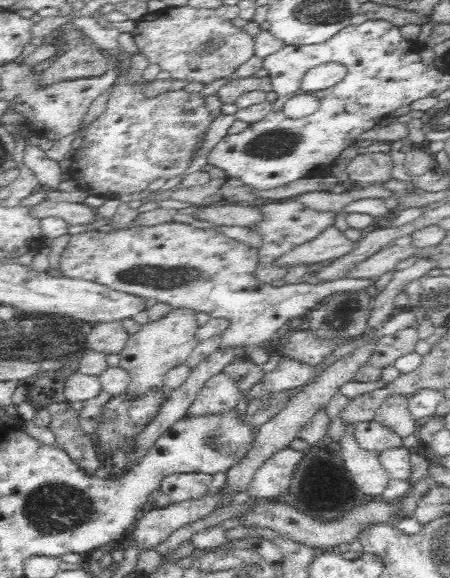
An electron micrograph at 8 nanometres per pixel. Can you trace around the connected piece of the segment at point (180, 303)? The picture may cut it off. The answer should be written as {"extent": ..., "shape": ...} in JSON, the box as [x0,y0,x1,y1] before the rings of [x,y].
{"extent":[59,221,376,350],"shape":[[[172,221],[166,223],[160,223],[152,226],[129,226],[124,231],[121,232],[106,232],[105,229],[101,229],[99,231],[94,232],[84,232],[82,234],[76,234],[70,238],[70,242],[65,247],[61,258],[59,259],[59,274],[68,278],[78,278],[90,282],[94,282],[96,284],[100,284],[102,286],[111,288],[116,292],[124,292],[126,294],[134,294],[139,295],[140,298],[149,299],[154,298],[157,302],[164,302],[164,304],[170,304],[174,309],[190,309],[197,312],[205,312],[209,314],[213,320],[216,319],[226,319],[228,322],[227,328],[221,331],[223,338],[221,343],[219,344],[219,349],[224,350],[224,348],[232,348],[235,346],[236,348],[240,348],[240,346],[246,346],[246,348],[252,348],[255,345],[260,346],[261,343],[264,343],[273,337],[279,330],[284,330],[290,319],[301,317],[303,318],[308,314],[309,311],[316,308],[318,304],[324,301],[330,294],[336,294],[336,292],[352,292],[363,290],[368,288],[368,286],[372,286],[374,284],[376,278],[374,279],[357,279],[354,277],[344,277],[328,282],[321,282],[318,284],[311,283],[298,283],[298,284],[288,284],[285,283],[283,286],[275,287],[271,283],[260,282],[258,277],[256,277],[255,271],[257,267],[256,261],[258,260],[258,250],[256,248],[251,248],[246,244],[242,244],[242,242],[237,242],[236,240],[232,240],[232,238],[228,238],[226,235],[222,233],[215,233],[214,230],[210,229],[198,229],[192,228],[188,223],[180,222],[180,221]]]}

